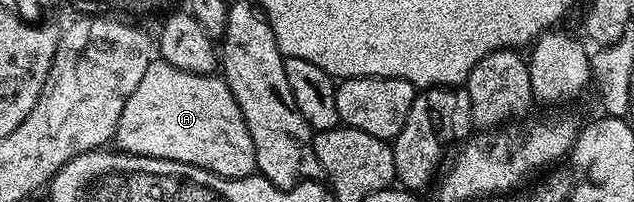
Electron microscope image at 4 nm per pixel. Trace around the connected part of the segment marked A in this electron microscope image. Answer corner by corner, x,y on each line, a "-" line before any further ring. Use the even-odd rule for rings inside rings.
153,59
149,63
145,75
141,75
141,83
137,83
137,91
133,91
133,95
129,95
129,99
121,111
121,119
119,120
119,126
115,129
113,141
114,144
119,144
116,146
122,152
132,153
138,157
156,157
157,159
169,159
177,163
189,163
193,167
201,167
205,171
216,173
218,177
249,177
256,172
253,138
249,135
249,127
245,127
245,115
241,115
241,107
237,107
237,99
233,99
233,91
229,91
229,87
222,76
181,71
181,67
173,67
162,59

